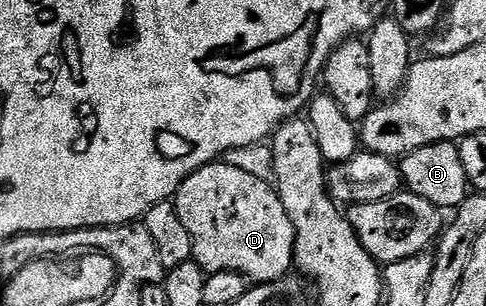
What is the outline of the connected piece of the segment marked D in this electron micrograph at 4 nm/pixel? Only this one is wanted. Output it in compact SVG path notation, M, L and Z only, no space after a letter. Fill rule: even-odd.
M224 161L206 163L179 186L179 194L173 202L177 217L181 217L181 222L185 224L185 230L193 241L192 260L201 265L203 271L232 271L258 285L284 279L292 270L295 262L293 221L289 221L289 213L285 213L285 205L281 205L279 192L270 182L258 180L252 174Z

